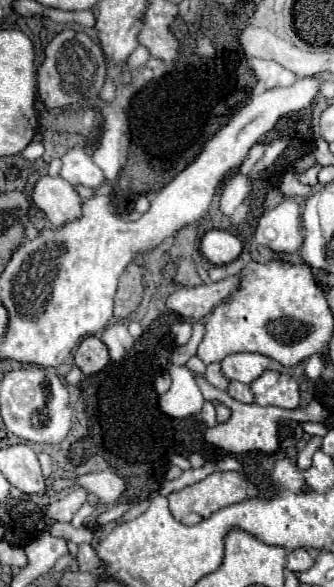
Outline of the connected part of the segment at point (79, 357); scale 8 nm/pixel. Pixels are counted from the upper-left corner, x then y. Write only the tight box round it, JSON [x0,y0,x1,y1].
[74,337,110,375]

